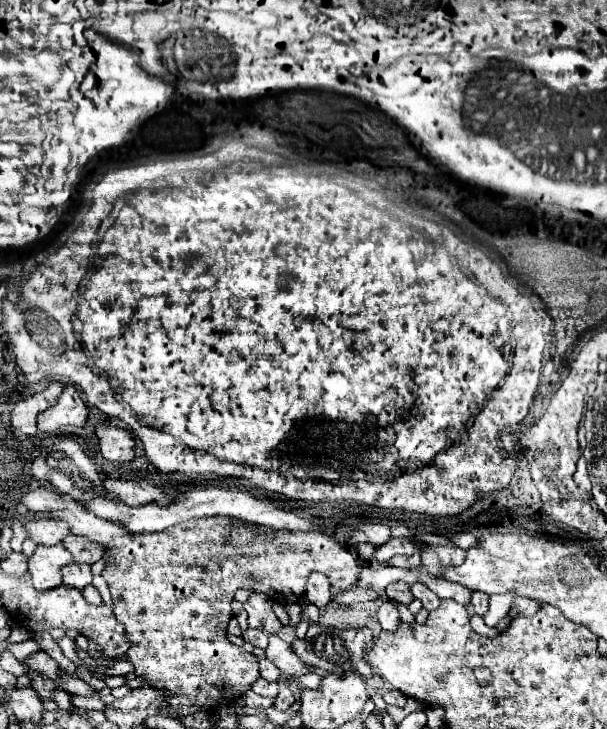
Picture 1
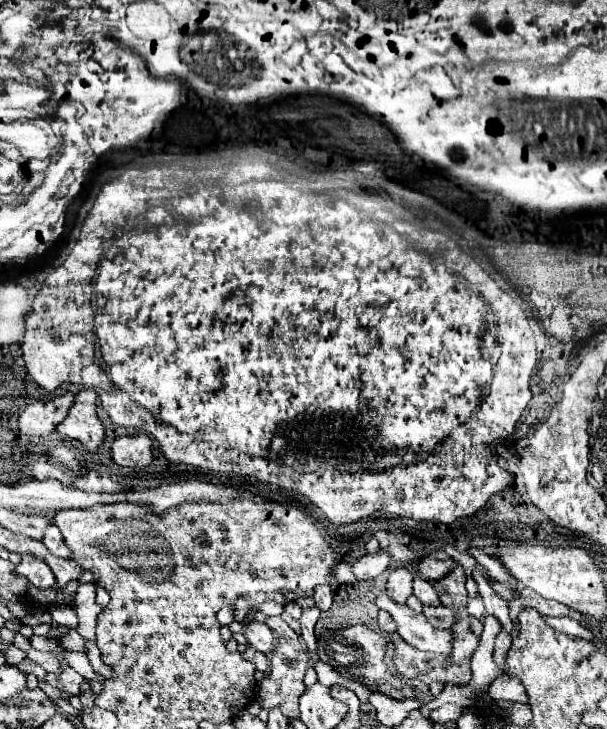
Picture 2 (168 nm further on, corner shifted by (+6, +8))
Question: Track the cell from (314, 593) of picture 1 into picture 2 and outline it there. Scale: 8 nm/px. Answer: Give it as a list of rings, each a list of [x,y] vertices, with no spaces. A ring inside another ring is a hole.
[[[318,586],[314,590],[314,602],[316,602],[316,608],[318,610],[328,610],[332,606],[332,588],[330,586]]]

